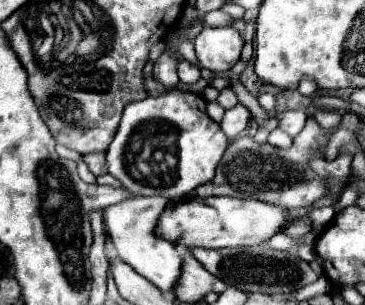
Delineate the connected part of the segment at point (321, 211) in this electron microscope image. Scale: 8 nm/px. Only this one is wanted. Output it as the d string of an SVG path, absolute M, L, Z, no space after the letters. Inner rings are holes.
M318 205L318 207L314 207L314 209L310 211L310 217L312 217L312 221L314 221L312 229L322 231L322 229L332 221L334 215L336 215L336 213L334 213L334 207L332 207L332 205Z

